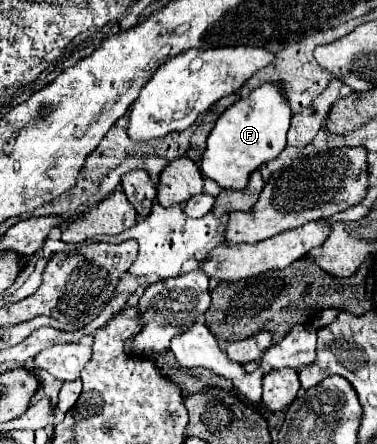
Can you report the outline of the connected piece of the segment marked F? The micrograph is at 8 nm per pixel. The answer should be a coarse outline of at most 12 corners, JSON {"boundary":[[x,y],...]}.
{"boundary":[[283,84],[255,88],[215,122],[201,172],[243,190],[285,148]]}

